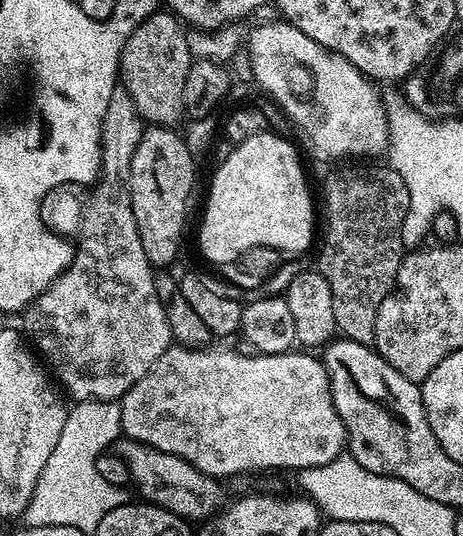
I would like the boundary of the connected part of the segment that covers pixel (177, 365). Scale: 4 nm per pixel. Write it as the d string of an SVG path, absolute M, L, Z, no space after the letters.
M170 344L151 364L151 368L138 382L127 391L119 400L121 404L121 429L126 439L134 442L143 442L146 446L155 448L159 452L167 452L179 456L190 462L195 468L199 468L204 474L214 476L228 476L230 474L244 474L256 472L255 470L290 470L296 472L306 470L312 466L322 466L331 460L335 460L346 449L345 425L339 416L339 412L333 403L329 377L325 371L324 361L320 357L312 358L312 353L290 352L287 354L258 354L250 353L250 358L240 354L237 350L209 350L210 348L194 348L180 344Z

